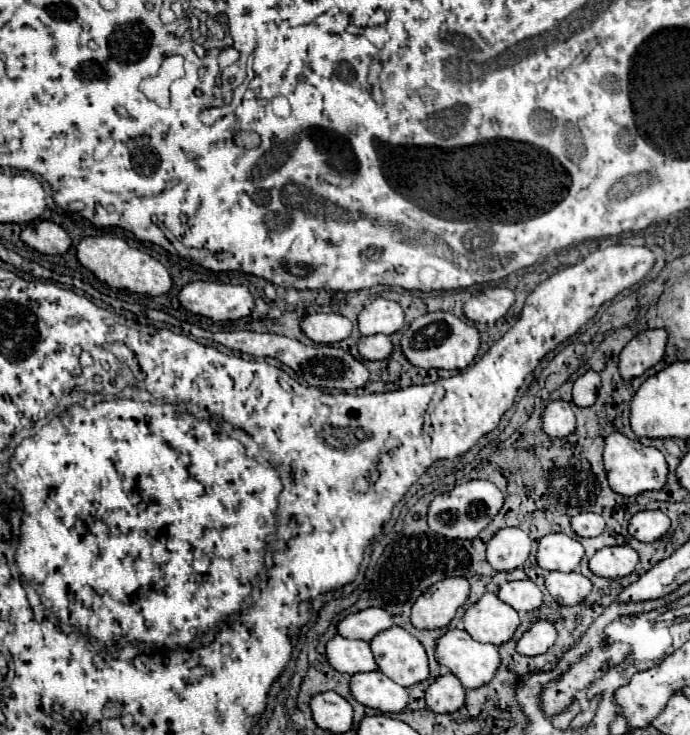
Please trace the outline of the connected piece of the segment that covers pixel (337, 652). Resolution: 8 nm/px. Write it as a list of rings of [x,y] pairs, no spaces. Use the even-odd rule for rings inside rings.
[[[335,635],[327,643],[327,661],[335,671],[347,675],[377,669],[367,641],[351,641],[341,635]]]

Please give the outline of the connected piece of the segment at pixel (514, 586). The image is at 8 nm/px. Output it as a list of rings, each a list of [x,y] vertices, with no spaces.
[[[529,579],[525,581],[507,581],[499,587],[497,597],[505,603],[509,603],[515,611],[525,613],[525,611],[533,611],[537,607],[541,607],[543,603],[543,595],[537,589],[537,585]]]

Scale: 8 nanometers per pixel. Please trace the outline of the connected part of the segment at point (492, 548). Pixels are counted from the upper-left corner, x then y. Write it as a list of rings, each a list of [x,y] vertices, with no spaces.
[[[505,527],[487,543],[487,561],[497,571],[511,571],[523,567],[529,557],[531,539],[519,527]]]

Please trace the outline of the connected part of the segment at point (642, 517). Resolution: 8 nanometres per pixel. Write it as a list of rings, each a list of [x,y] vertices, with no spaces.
[[[639,511],[629,521],[629,535],[637,541],[657,541],[669,529],[669,517],[661,511]]]

